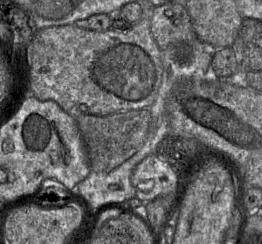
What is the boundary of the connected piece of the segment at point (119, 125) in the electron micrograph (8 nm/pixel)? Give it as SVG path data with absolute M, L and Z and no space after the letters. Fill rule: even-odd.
M149 109L118 112L108 116L85 115L76 119L87 149L91 171L110 172L136 154L145 143L150 119Z

